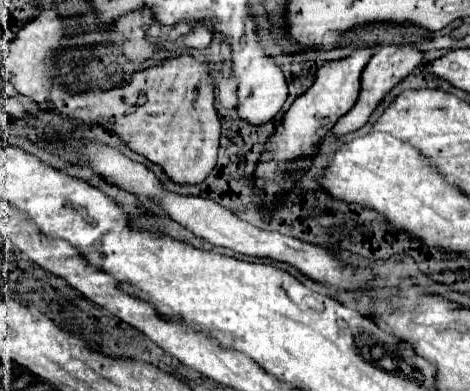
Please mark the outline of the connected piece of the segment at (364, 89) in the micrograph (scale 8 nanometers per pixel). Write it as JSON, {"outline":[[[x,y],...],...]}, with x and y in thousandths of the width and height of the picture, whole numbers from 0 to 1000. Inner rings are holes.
{"outline":[[[815,118],[806,123],[794,148],[785,153],[785,164],[777,169],[772,179],[772,194],[768,194],[768,240],[755,261],[755,271],[743,281],[743,292],[734,292],[726,307],[717,307],[717,317],[709,322],[704,343],[709,348],[734,348],[743,338],[755,338],[764,332],[768,322],[781,317],[785,297],[794,292],[794,281],[811,266],[811,256],[849,215],[857,210],[874,184],[879,174],[900,153],[900,138],[887,128],[887,123],[874,123],[874,118]]]}

